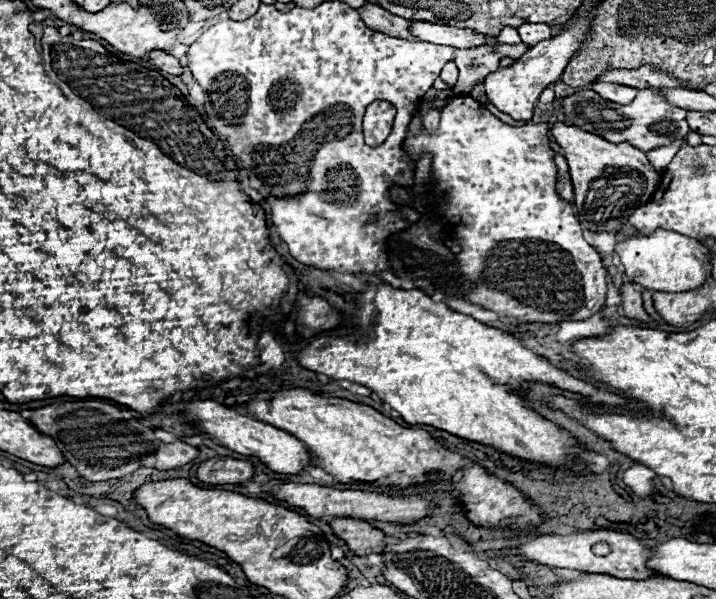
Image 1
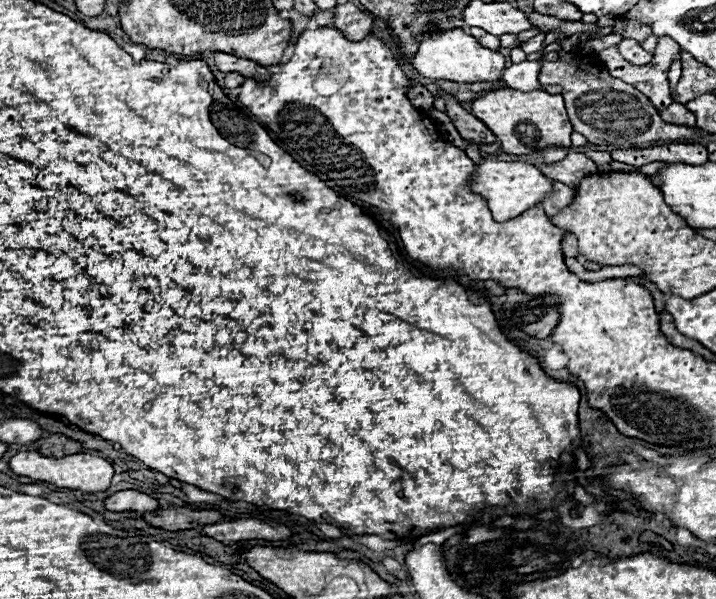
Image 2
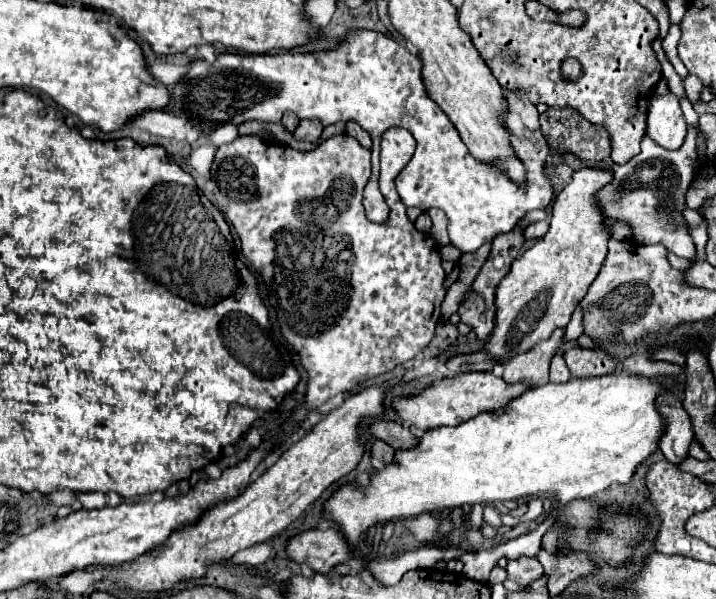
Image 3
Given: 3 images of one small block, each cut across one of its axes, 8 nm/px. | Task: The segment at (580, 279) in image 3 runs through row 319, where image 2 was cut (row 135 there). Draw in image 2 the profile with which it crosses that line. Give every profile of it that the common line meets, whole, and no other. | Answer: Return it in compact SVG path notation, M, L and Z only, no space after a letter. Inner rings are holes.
M512 88L490 90L484 92L482 98L474 100L472 114L498 136L506 154L522 156L522 154L540 152L548 146L564 146L564 148L572 146L570 134L574 130L566 116L562 94L548 94L544 90L520 92Z

